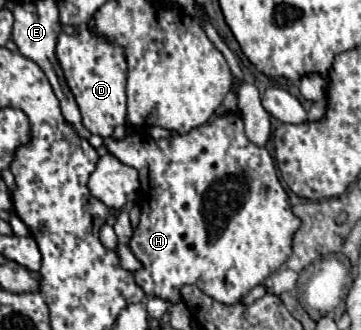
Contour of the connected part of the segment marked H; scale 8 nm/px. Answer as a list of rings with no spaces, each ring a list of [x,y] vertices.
[[[221,115],[205,125],[193,127],[185,135],[165,139],[147,139],[137,131],[127,131],[119,141],[105,137],[103,145],[121,163],[139,171],[141,189],[137,205],[141,209],[141,223],[133,231],[129,247],[143,263],[143,269],[135,273],[135,281],[147,297],[175,301],[183,285],[197,285],[215,301],[235,305],[255,285],[275,273],[291,255],[291,241],[301,219],[291,211],[289,195],[277,179],[267,149],[253,145],[245,137],[241,115]]]

